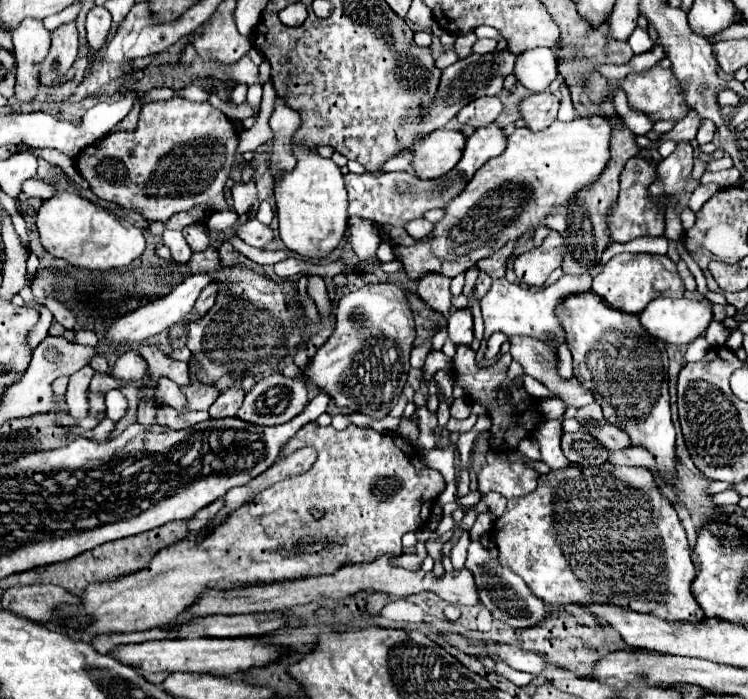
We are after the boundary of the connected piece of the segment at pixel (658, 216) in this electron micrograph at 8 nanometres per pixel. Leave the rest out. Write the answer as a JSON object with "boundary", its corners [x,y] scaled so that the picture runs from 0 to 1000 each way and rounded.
{"boundary":[[[848,223],[837,232],[829,249],[829,278],[821,289],[821,298],[813,303],[813,338],[818,346],[837,349],[856,338],[888,338],[888,309],[874,298],[874,286],[869,286],[869,258],[874,255],[877,232],[858,229],[858,223]]]}

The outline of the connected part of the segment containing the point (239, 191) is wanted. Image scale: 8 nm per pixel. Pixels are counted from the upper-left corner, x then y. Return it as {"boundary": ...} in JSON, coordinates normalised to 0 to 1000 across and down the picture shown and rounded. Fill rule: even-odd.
{"boundary":[[[334,258],[334,260],[316,260],[307,275],[310,275],[310,286],[313,286],[313,303],[321,306],[321,309],[329,306],[334,300],[334,295],[342,292],[345,278],[342,278],[340,258]]]}

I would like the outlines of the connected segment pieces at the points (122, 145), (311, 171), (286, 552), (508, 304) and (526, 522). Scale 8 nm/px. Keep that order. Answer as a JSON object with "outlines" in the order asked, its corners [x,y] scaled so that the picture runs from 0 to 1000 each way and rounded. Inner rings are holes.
{"outlines":[[[[227,140],[190,152],[184,183],[179,189],[155,189],[139,195],[102,223],[102,240],[120,263],[120,272],[144,289],[187,303],[195,315],[222,318],[230,306],[278,292],[283,300],[302,300],[299,263],[305,258],[310,229],[316,226],[318,189],[313,177],[278,146],[254,146],[249,140]]],[[[390,209],[398,235],[390,246],[369,255],[369,309],[374,318],[374,340],[380,352],[404,369],[433,369],[449,358],[465,326],[465,280],[457,258],[455,240],[428,220],[406,212]]],[[[414,604],[409,607],[406,612],[398,615],[398,621],[380,635],[374,652],[385,652],[406,638],[414,638],[414,641],[422,641],[425,644],[425,658],[422,664],[396,681],[396,684],[382,684],[377,690],[369,690],[366,695],[350,701],[348,707],[342,707],[332,721],[326,721],[324,727],[313,730],[310,738],[302,738],[302,744],[297,744],[297,750],[291,750],[291,755],[283,755],[281,761],[275,761],[275,767],[270,764],[254,764],[249,767],[246,773],[214,787],[206,801],[201,804],[201,810],[190,818],[182,818],[182,821],[174,821],[174,824],[163,824],[160,830],[152,830],[152,833],[128,833],[128,835],[120,835],[110,853],[110,864],[107,867],[83,867],[80,873],[83,876],[112,876],[112,878],[123,878],[126,881],[126,890],[115,898],[107,898],[110,904],[120,907],[120,910],[128,910],[128,907],[150,907],[150,904],[184,904],[184,901],[201,901],[201,898],[211,898],[211,896],[219,896],[225,893],[227,887],[233,887],[241,876],[246,876],[273,844],[307,844],[307,841],[318,841],[318,838],[340,838],[340,835],[364,835],[364,833],[380,833],[380,830],[398,830],[398,827],[412,827],[412,824],[430,824],[430,821],[447,821],[457,807],[479,807],[479,804],[497,804],[508,795],[521,795],[521,798],[532,798],[535,795],[535,787],[537,787],[537,767],[543,761],[553,761],[559,758],[561,753],[567,753],[578,735],[578,724],[583,721],[583,712],[586,707],[594,701],[594,684],[586,672],[578,672],[572,670],[561,649],[556,647],[556,641],[545,632],[540,632],[535,624],[524,624],[524,621],[508,621],[503,615],[495,615],[495,612],[479,612],[473,607],[468,607],[463,615],[452,618],[447,615],[444,609],[428,609],[425,604]],[[417,727],[425,727],[433,732],[433,741],[428,744],[420,744],[417,738]]],[[[778,392],[778,395],[751,395],[741,406],[730,409],[722,418],[701,415],[695,406],[684,406],[676,398],[666,398],[658,403],[655,418],[644,426],[644,452],[650,464],[650,484],[655,484],[660,475],[674,475],[676,481],[709,481],[725,486],[730,478],[738,478],[746,486],[746,535],[751,541],[765,541],[765,509],[754,486],[754,472],[746,464],[746,455],[741,449],[743,435],[749,435],[759,421],[773,421],[773,418],[786,418],[789,415],[791,395]]],[[[805,664],[799,670],[759,667],[722,681],[714,704],[679,715],[679,727],[666,741],[666,750],[660,750],[658,764],[668,804],[698,824],[706,841],[735,867],[799,861],[874,878],[896,890],[944,887],[922,847],[922,830],[928,830],[930,815],[917,761],[901,724],[885,710],[872,675],[864,670],[821,664]]]]}

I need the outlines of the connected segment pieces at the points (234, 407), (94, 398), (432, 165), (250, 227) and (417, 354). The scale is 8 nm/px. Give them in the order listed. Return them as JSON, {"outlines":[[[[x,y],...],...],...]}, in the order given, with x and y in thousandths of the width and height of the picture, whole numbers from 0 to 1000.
{"outlines":[[[[302,555],[297,558],[297,567],[281,581],[278,592],[281,598],[310,598],[316,595],[318,584],[324,581],[324,572],[326,572],[326,561],[324,558],[316,558],[316,555]]],[[[118,561],[118,589],[120,592],[139,592],[142,589],[142,578],[139,578],[139,564],[123,564]]],[[[583,186],[564,197],[551,215],[553,249],[564,258],[580,258],[602,246],[620,215],[620,192],[610,186]]],[[[334,312],[326,320],[313,323],[313,335],[340,355],[353,355],[356,349],[364,346],[364,338],[366,338],[364,326],[348,320],[342,312]]],[[[570,488],[561,495],[552,496],[548,506],[548,522],[551,526],[564,528],[571,508],[576,504],[576,489]]]]}

